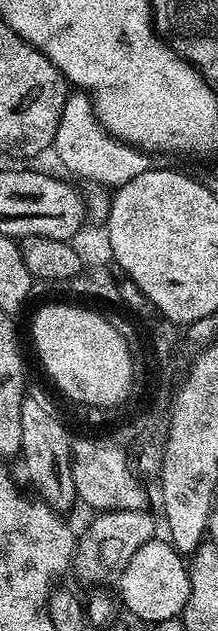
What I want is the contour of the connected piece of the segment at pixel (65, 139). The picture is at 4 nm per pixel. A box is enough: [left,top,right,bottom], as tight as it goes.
[53,91,152,189]

